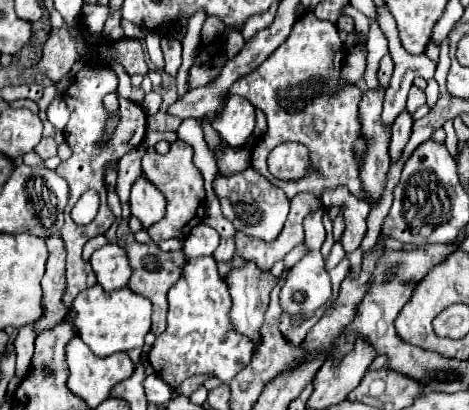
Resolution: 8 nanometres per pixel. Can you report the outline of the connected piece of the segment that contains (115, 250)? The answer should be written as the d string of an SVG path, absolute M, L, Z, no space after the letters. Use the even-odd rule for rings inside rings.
M106 244L106 246L98 248L92 254L90 264L96 272L98 284L106 292L124 288L128 284L128 276L132 270L130 270L128 258L124 258L124 250L118 244Z

